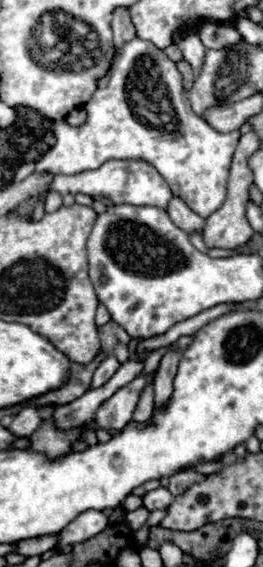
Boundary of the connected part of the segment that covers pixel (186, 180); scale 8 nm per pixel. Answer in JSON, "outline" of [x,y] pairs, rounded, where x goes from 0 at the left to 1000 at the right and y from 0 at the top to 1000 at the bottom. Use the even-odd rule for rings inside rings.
{"outline":[[[506,67],[498,74],[475,74],[460,81],[460,95],[422,113],[430,131],[414,148],[392,159],[369,159],[346,176],[323,183],[331,194],[331,215],[308,222],[255,222],[247,215],[194,215],[194,229],[217,243],[209,257],[194,257],[156,282],[133,289],[133,307],[300,307],[323,300],[361,300],[407,282],[559,282],[559,289],[589,293],[589,300],[635,317],[650,328],[658,346],[681,346],[734,374],[749,374],[764,384],[802,381],[802,374],[833,370],[848,363],[848,353],[863,349],[863,303],[878,296],[878,275],[894,268],[894,257],[909,250],[916,233],[817,233],[764,205],[749,205],[703,169],[703,159],[688,152],[688,131],[665,120],[665,109],[635,102],[635,95],[605,85],[589,85],[574,74],[551,74],[536,67]],[[574,166],[627,166],[643,176],[643,194],[605,187],[605,226],[567,222],[567,215],[521,198],[529,187],[567,183]]]}

